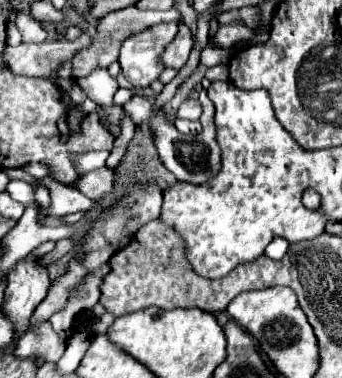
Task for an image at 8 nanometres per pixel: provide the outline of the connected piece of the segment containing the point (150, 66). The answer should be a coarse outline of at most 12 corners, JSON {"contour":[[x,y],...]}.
{"contour":[[162,22],[122,42],[121,72],[134,88],[158,80],[176,22]]}

